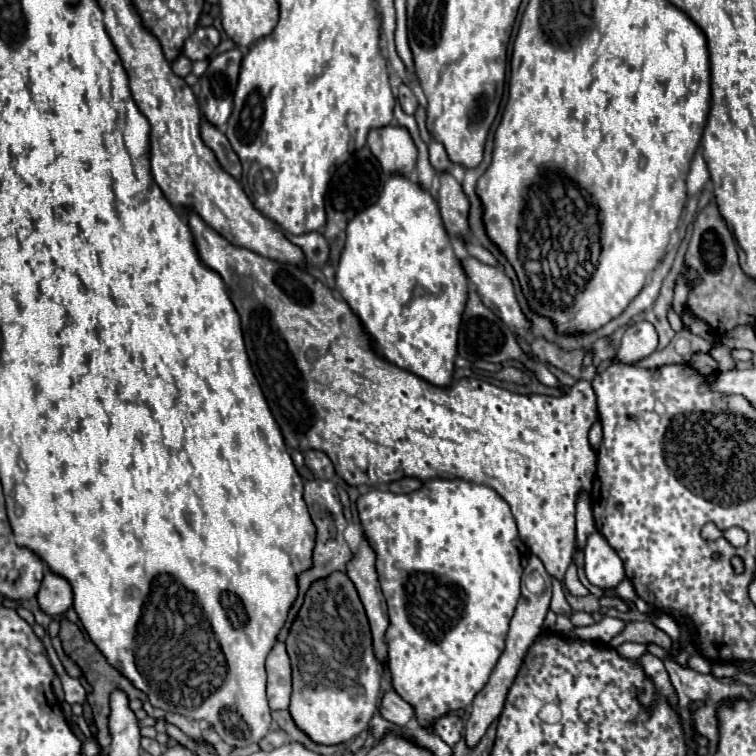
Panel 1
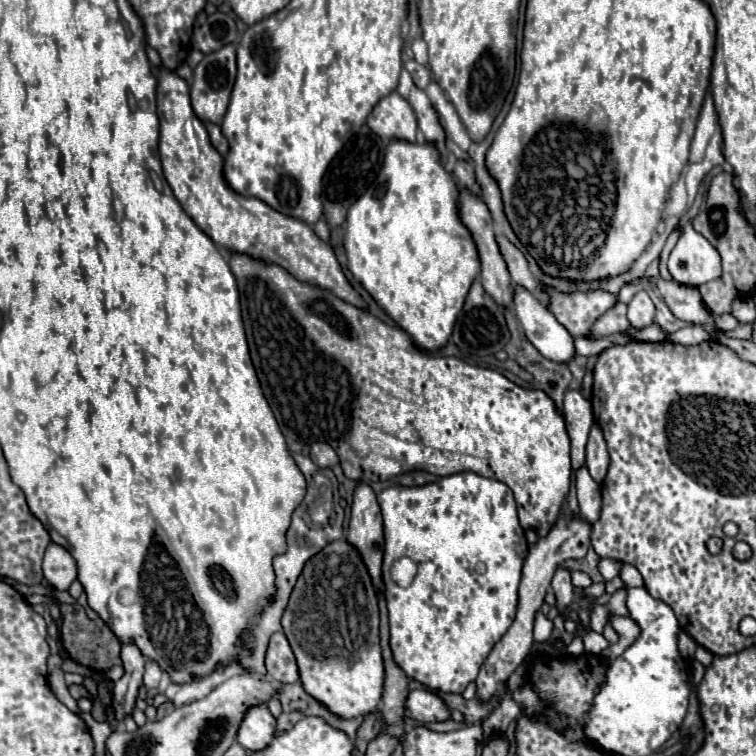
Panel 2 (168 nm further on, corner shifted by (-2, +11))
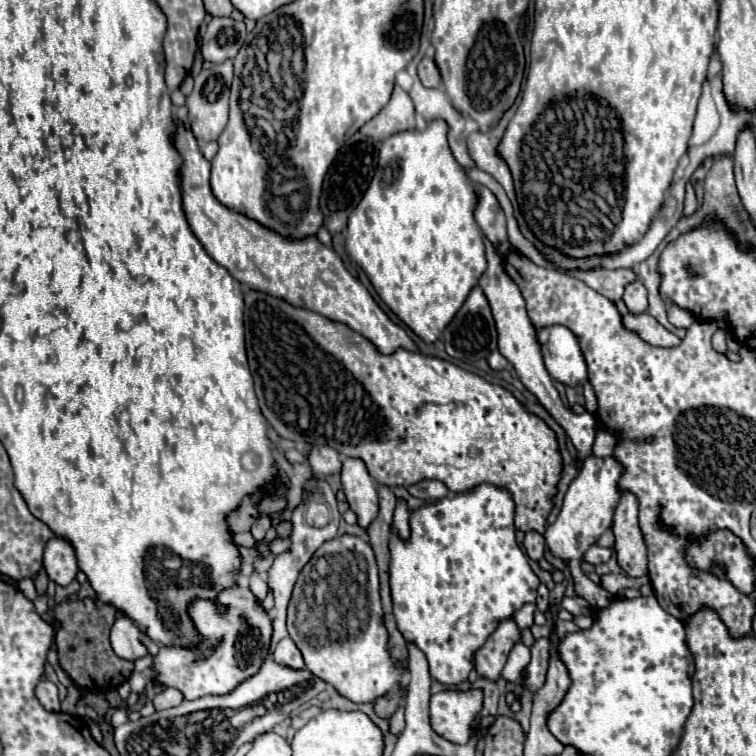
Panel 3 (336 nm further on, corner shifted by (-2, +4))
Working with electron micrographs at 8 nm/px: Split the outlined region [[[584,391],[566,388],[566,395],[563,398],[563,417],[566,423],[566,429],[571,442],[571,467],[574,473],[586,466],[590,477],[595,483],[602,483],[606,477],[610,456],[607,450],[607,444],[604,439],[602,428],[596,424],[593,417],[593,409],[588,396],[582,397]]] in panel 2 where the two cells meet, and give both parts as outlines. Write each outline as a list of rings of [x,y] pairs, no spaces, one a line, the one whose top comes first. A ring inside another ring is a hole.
[[[566,388],[566,395],[563,398],[563,417],[566,423],[566,429],[571,442],[571,467],[574,473],[585,466],[585,448],[588,442],[588,436],[592,424],[595,422],[593,409],[588,396],[582,397],[584,391]]]
[[[594,422],[585,448],[585,466],[595,483],[601,484],[605,479],[609,464],[610,456],[602,428]]]

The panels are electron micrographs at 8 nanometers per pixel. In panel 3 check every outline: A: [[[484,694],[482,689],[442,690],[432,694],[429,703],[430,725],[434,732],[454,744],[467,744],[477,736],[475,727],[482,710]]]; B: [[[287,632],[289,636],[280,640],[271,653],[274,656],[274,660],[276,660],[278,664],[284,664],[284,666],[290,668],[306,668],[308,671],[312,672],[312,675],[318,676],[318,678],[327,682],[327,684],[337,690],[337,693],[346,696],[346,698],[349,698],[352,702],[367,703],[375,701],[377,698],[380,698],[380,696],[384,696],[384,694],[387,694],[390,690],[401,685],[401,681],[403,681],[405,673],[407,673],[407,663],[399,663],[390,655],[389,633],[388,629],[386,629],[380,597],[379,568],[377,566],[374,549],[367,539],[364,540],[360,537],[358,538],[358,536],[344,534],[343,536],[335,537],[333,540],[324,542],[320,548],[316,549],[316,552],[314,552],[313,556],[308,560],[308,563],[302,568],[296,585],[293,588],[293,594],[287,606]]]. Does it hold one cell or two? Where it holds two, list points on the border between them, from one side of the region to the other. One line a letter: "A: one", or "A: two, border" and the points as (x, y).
A: one
B: two, border (289, 635), (301, 653), (306, 667)

